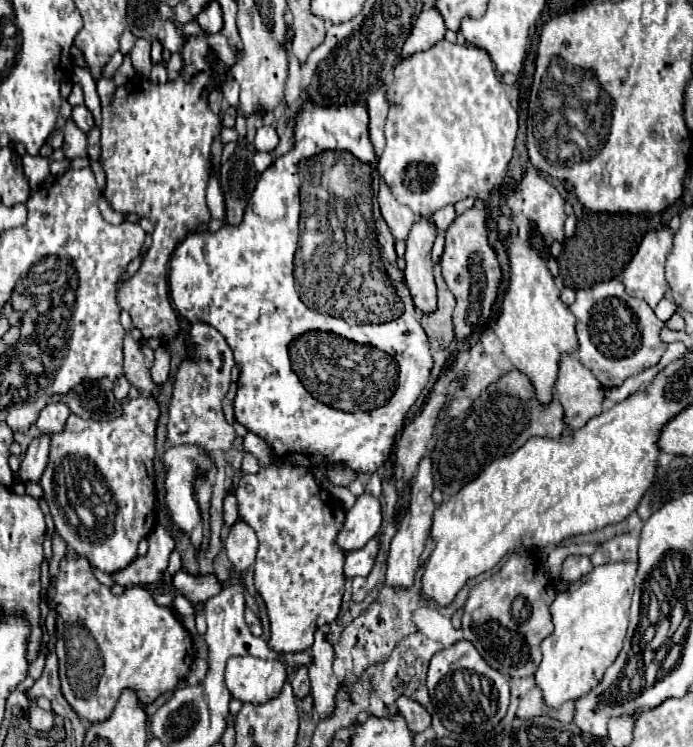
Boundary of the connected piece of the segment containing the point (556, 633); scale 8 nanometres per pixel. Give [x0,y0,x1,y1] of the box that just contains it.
[534,563,636,709]

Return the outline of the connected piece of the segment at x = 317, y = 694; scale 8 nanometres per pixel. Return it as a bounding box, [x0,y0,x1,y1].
[308,629,338,717]

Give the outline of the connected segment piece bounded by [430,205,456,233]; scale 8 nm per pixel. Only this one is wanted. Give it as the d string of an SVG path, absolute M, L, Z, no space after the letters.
M448 205L448 207L440 209L440 211L436 211L436 213L430 217L430 221L436 225L436 229L438 229L440 233L444 233L444 231L448 229L448 225L452 225L454 217L456 217L454 207L452 207L452 205Z

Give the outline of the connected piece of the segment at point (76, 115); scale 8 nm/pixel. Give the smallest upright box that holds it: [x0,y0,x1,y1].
[70,105,94,133]

